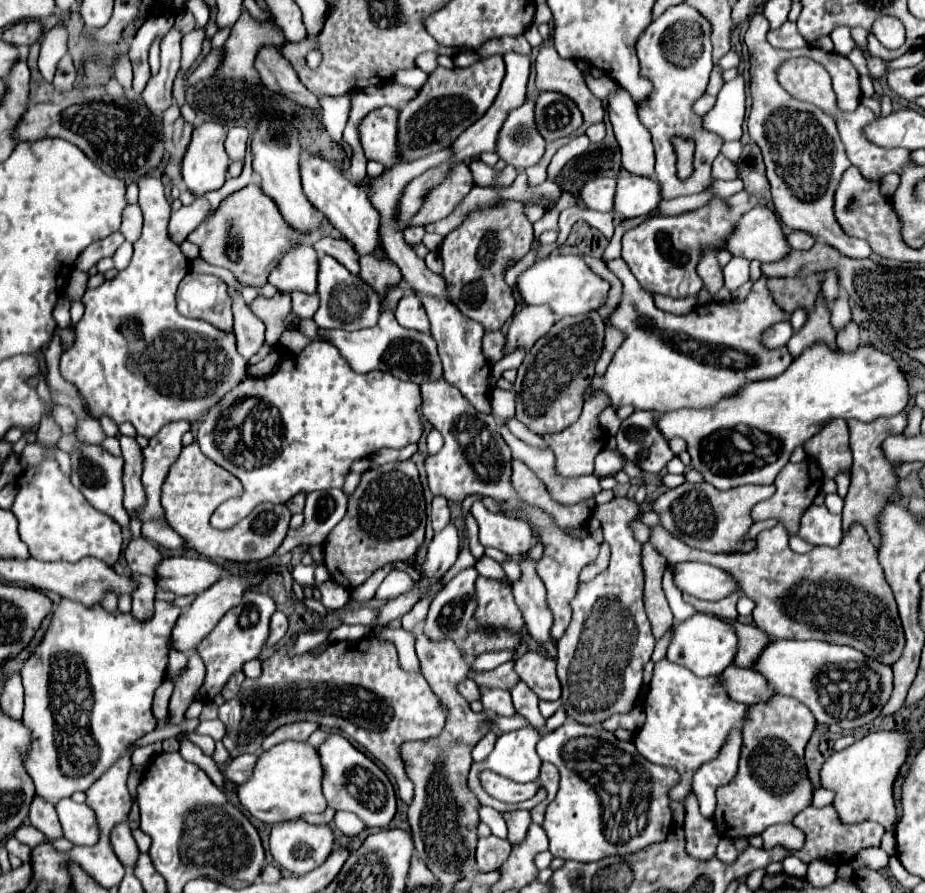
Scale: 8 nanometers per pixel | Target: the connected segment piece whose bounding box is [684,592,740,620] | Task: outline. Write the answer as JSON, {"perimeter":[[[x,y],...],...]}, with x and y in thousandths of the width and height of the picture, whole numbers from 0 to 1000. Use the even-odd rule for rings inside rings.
{"perimeter":[[[794,663],[776,674],[759,674],[750,667],[739,667],[739,672],[744,676],[748,676],[752,681],[752,685],[761,685],[761,688],[770,688],[770,690],[778,690],[781,694],[796,694],[798,692],[798,685],[796,685],[796,674],[798,674],[800,665]]]}

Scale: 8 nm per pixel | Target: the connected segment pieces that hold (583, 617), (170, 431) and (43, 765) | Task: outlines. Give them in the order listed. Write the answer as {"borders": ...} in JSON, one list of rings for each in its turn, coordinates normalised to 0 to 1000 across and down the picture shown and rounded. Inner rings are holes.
{"borders":[[[[664,558],[642,569],[642,578],[649,582],[653,605],[659,609],[659,632],[642,649],[627,654],[618,672],[618,697],[601,721],[608,791],[614,804],[634,813],[649,813],[662,800],[677,800],[685,793],[696,744],[707,728],[707,712],[694,674],[694,609],[685,605],[679,591],[679,585],[690,580],[690,564],[679,558]]],[[[192,470],[179,475],[171,488],[162,490],[162,497],[156,502],[156,529],[154,542],[158,546],[160,562],[151,571],[154,582],[177,580],[177,571],[173,567],[173,546],[182,531],[184,520],[195,511],[197,488],[208,479],[205,470]]],[[[67,670],[54,692],[48,714],[24,746],[24,766],[28,773],[26,811],[35,817],[35,835],[28,849],[28,862],[39,878],[39,891],[52,900],[63,900],[84,885],[95,885],[108,867],[130,849],[134,838],[169,815],[164,802],[166,773],[177,764],[182,728],[179,719],[195,690],[195,681],[184,674],[169,674],[169,688],[162,697],[151,697],[143,685],[117,685],[110,676],[91,679]]]]}

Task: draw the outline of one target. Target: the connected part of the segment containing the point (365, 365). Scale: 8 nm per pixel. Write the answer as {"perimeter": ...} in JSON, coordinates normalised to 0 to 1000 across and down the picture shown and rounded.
{"perimeter":[[[417,345],[413,349],[409,363],[404,367],[396,367],[396,370],[387,370],[387,372],[346,367],[344,376],[348,381],[361,385],[361,390],[365,390],[368,399],[374,401],[378,412],[383,412],[383,417],[387,417],[387,419],[396,419],[400,414],[413,414],[413,417],[422,417],[422,419],[430,421],[432,426],[443,426],[450,430],[478,421],[478,408],[476,408],[467,376],[452,372],[452,370],[435,367],[426,356],[426,347],[422,347],[422,345]]]}

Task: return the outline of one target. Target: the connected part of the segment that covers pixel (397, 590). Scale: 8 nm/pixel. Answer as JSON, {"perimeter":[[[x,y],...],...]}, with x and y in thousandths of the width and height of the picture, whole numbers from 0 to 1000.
{"perimeter":[[[426,638],[417,645],[417,649],[413,652],[413,656],[409,658],[406,663],[406,672],[419,672],[424,667],[430,667],[430,665],[437,665],[445,658],[448,649],[443,647],[443,643],[435,641],[435,638]]]}

